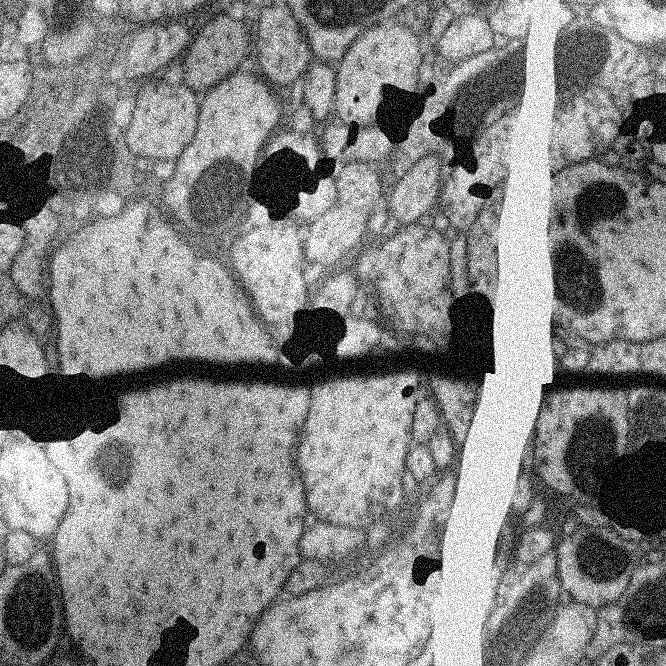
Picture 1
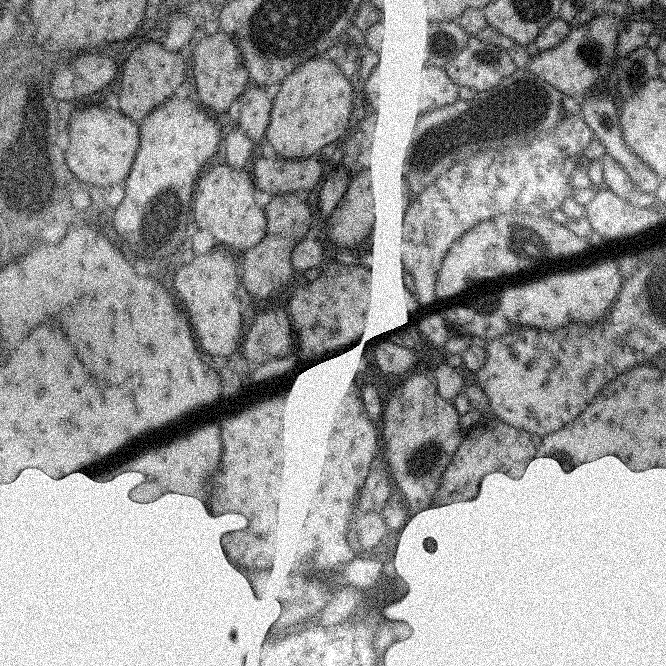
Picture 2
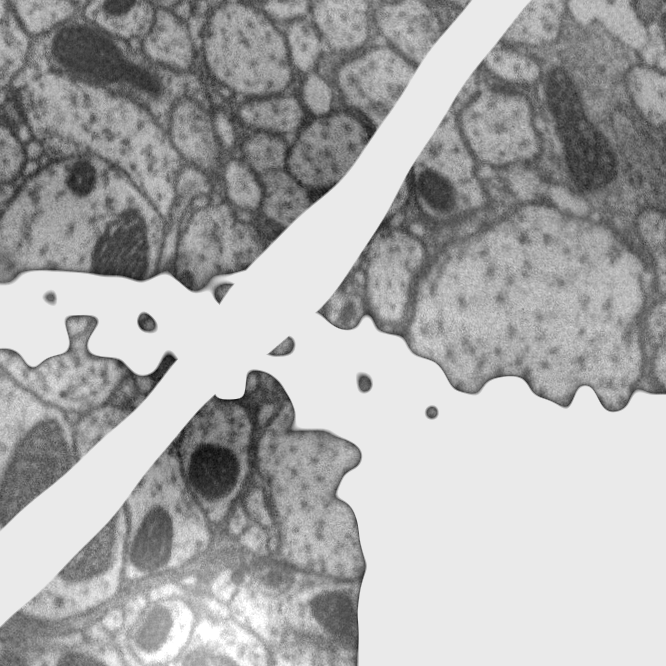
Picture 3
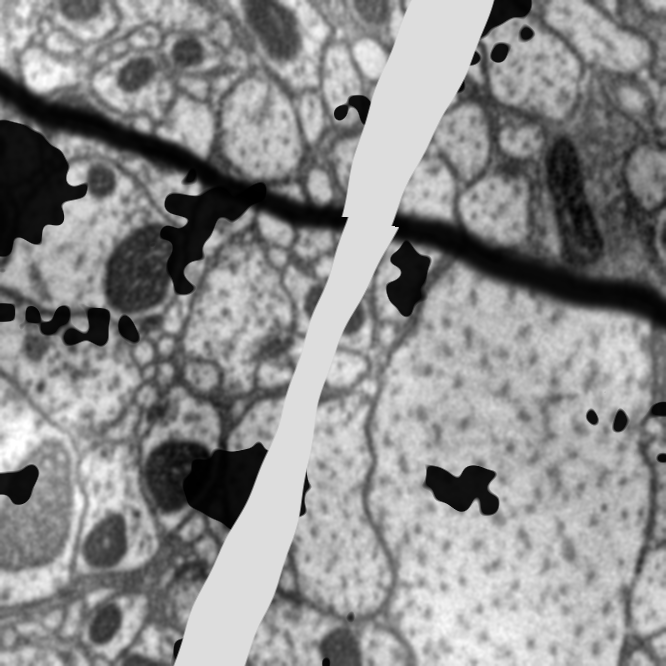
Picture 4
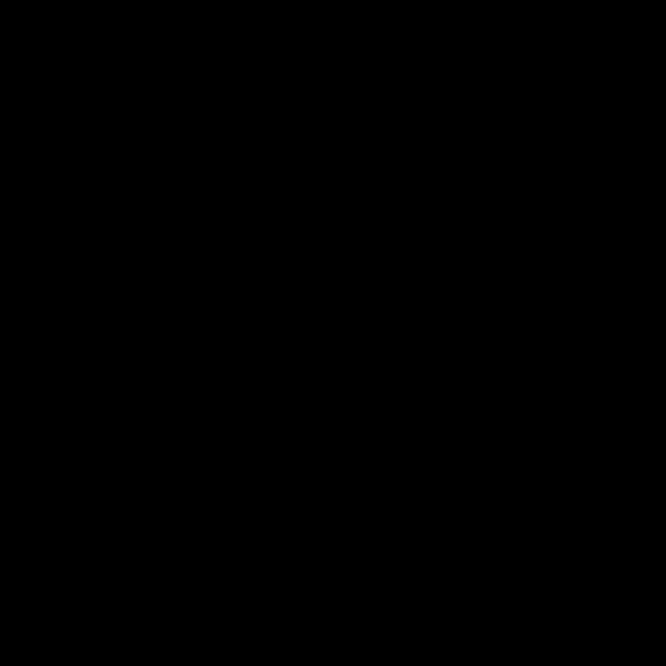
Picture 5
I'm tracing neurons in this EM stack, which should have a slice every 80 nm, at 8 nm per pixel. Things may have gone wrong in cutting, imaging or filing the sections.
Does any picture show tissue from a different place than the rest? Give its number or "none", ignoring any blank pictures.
none

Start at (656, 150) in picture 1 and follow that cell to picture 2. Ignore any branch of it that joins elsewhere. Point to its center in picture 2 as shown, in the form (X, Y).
(619, 223)

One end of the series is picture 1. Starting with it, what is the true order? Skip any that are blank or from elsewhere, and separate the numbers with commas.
1, 2, 3, 4

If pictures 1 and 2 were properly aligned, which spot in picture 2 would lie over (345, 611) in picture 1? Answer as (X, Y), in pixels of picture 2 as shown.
(285, 655)

